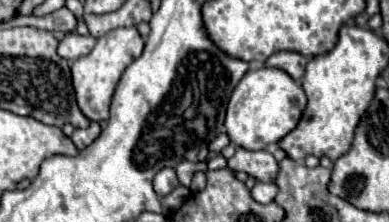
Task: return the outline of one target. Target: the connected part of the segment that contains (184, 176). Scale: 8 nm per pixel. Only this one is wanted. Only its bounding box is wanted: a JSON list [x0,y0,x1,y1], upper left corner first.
[176,161,206,185]

